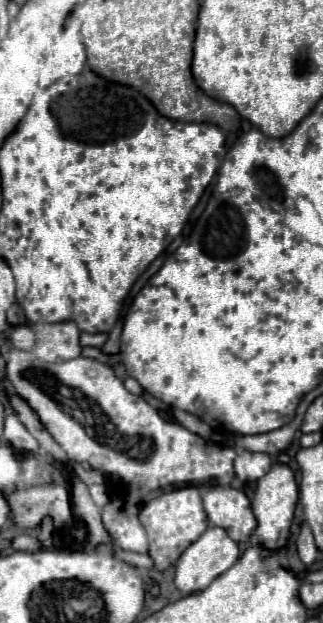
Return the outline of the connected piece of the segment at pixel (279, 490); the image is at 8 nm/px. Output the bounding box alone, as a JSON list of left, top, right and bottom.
[252,463,298,549]

